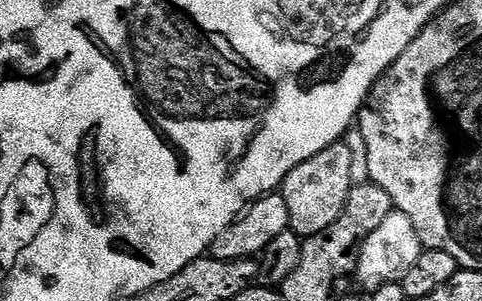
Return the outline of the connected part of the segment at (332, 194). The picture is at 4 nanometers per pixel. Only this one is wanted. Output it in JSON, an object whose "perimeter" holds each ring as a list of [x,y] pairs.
{"perimeter":[[[339,141],[323,148],[323,152],[311,156],[311,160],[303,160],[303,164],[291,168],[281,182],[279,193],[287,204],[289,229],[302,240],[323,232],[341,215],[355,185],[353,156],[345,145],[344,141]]]}

